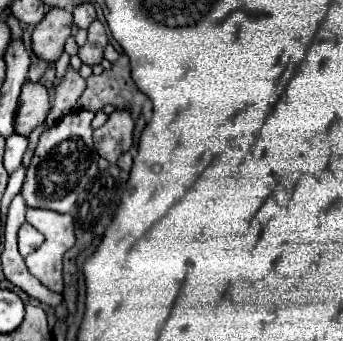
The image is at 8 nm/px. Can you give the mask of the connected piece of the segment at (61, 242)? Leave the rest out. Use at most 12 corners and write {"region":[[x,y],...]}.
{"region":[[28,209],[44,243],[26,257],[28,271],[62,293],[62,257],[74,245],[72,217]]}

